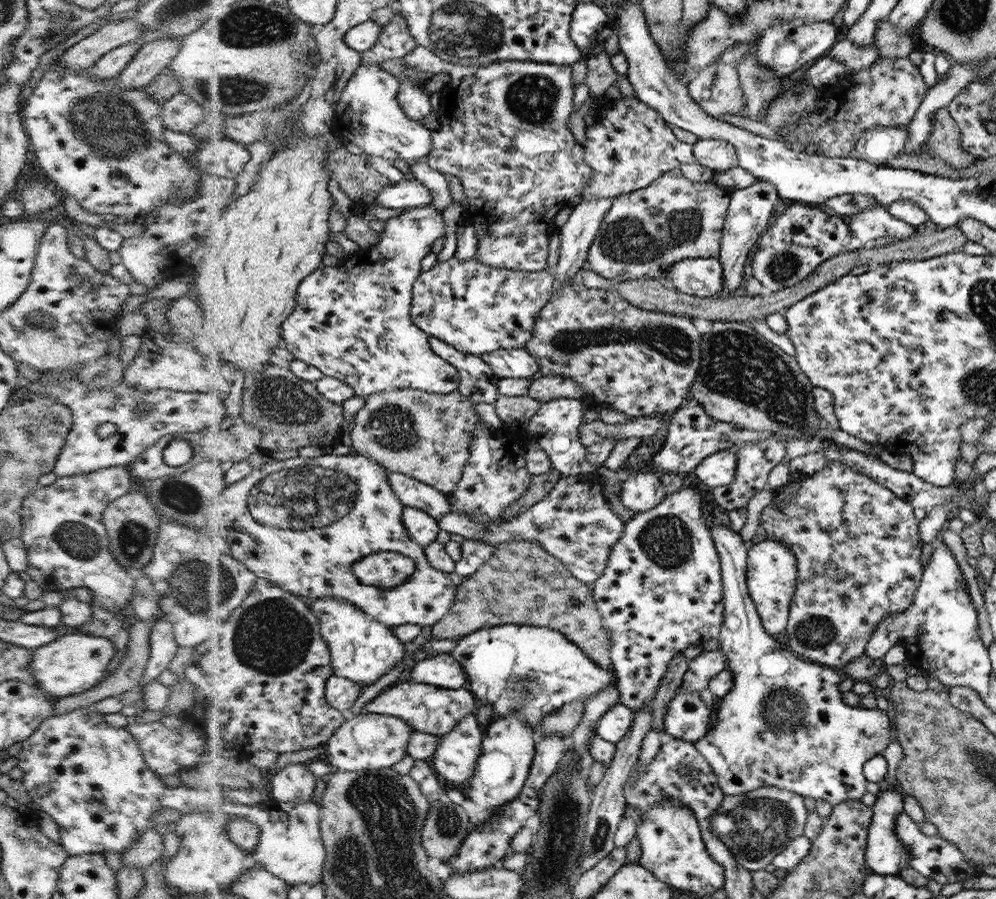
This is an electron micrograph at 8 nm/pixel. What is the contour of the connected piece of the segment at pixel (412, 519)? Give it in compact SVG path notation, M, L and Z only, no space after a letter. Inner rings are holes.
M407 507L404 517L413 539L424 548L427 549L438 540L441 524L435 516L417 507Z

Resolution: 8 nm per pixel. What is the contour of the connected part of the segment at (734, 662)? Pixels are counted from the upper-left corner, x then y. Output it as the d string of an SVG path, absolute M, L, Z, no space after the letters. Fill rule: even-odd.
M711 517L712 535L715 541L717 552L721 561L721 576L724 578L724 603L725 614L724 624L722 624L720 635L718 636L719 649L725 656L725 668L727 668L733 675L733 687L729 690L729 694L723 696L718 706L718 713L716 714L716 724L714 728L710 728L709 733L705 735L700 741L697 741L694 746L696 751L706 759L706 763L710 765L712 773L717 777L718 787L724 794L729 796L738 796L739 794L745 794L758 788L766 786L778 787L782 790L789 790L800 796L806 798L814 798L814 800L825 800L831 805L836 806L847 800L861 799L866 793L866 784L868 784L868 778L865 776L865 765L870 759L873 759L876 755L882 755L882 750L892 742L890 734L890 718L886 711L882 710L870 710L866 712L864 708L855 707L850 708L842 701L842 694L838 690L838 684L840 684L840 676L830 670L830 666L819 665L811 661L806 661L800 656L797 656L792 651L787 651L781 648L779 643L764 630L761 618L757 613L754 601L751 600L748 594L747 587L747 564L748 564L748 551L749 545L742 541L740 533L734 532L732 529L718 524L714 517Z

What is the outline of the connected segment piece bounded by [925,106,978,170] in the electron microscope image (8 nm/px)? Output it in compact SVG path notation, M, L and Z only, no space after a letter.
M947 106L937 110L932 123L933 130L925 142L932 156L939 156L956 170L977 164L978 160L962 148L961 130Z

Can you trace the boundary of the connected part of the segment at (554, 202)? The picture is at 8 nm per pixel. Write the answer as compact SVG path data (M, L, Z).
M416 46L416 50L408 56L404 56L405 66L416 69L428 77L442 72L451 76L450 83L441 93L442 109L439 111L440 128L433 134L433 151L429 154L430 164L439 171L450 173L457 176L464 189L465 199L468 200L466 208L462 209L462 222L474 225L477 228L478 247L476 259L485 262L486 265L494 266L500 269L513 269L514 271L539 272L548 270L548 261L550 257L550 240L554 238L554 232L558 227L558 212L567 205L574 204L573 198L578 196L583 188L588 186L592 180L594 171L585 161L585 148L583 144L578 143L574 134L568 130L568 118L572 116L574 110L574 86L572 86L572 67L571 65L544 64L534 61L510 61L502 60L500 63L490 63L486 66L470 66L446 62L440 56L435 54L425 46Z

